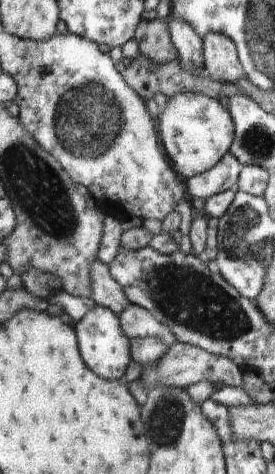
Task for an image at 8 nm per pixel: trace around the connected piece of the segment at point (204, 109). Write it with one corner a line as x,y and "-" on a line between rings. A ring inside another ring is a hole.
190,91
168,97
166,106
159,114
160,140
172,162
173,169
182,180
210,170
222,156
230,152
234,136
231,114
220,101
202,93

